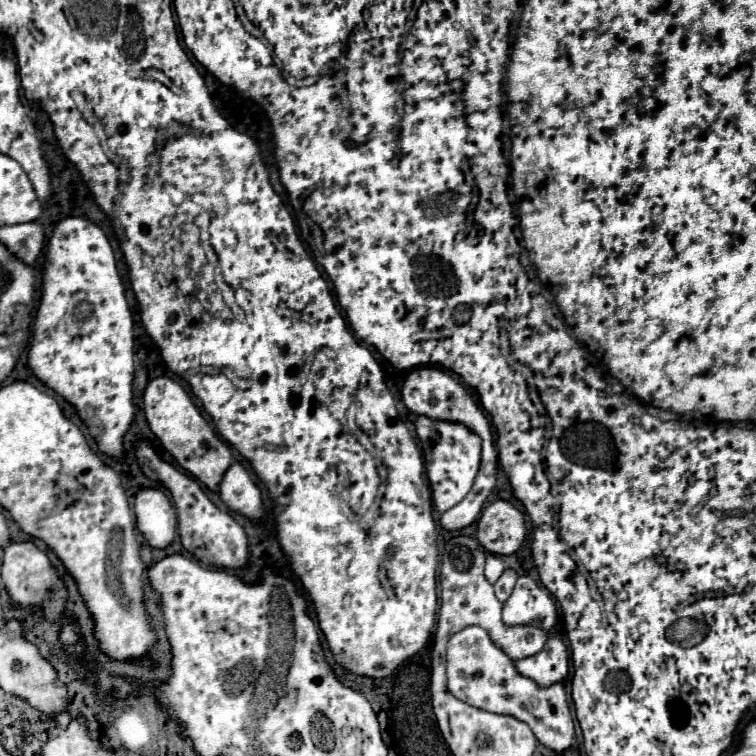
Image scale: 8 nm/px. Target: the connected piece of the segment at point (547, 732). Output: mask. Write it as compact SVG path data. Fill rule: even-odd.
M468 626L448 642L448 690L458 700L494 714L514 716L530 726L543 745L561 753L577 743L573 714L563 683L540 688L530 678L520 676L512 660L492 644L488 632L480 626Z

